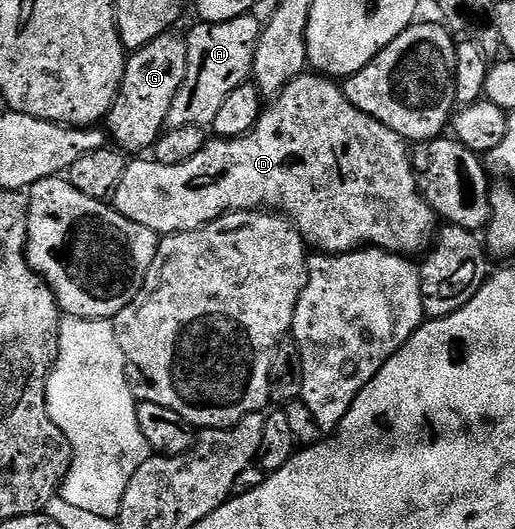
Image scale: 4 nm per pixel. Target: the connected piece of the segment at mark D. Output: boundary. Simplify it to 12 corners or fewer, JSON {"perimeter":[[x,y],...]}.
{"perimeter":[[320,73],[112,210],[164,237],[284,215],[317,253],[420,256],[411,151]]}

